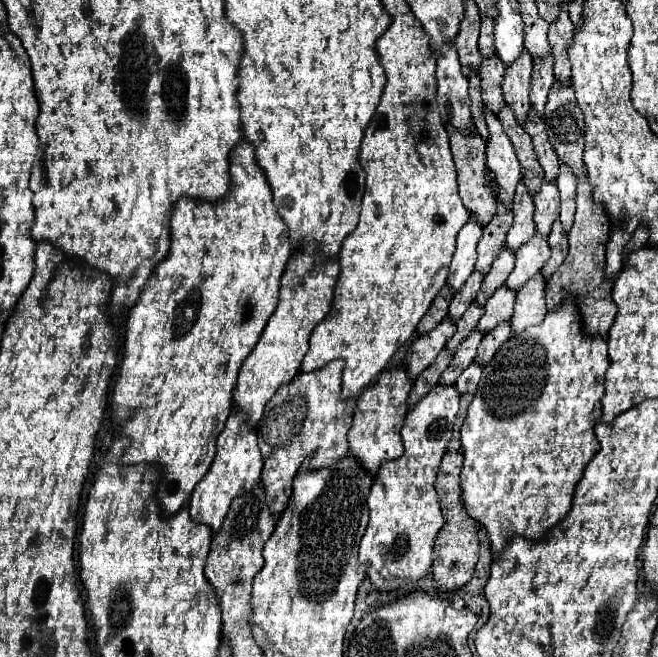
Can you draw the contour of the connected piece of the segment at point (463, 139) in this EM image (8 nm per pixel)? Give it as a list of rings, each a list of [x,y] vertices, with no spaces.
[[[447,124],[445,128],[451,138],[451,152],[453,152],[455,166],[457,166],[459,196],[461,196],[465,208],[469,212],[473,212],[477,216],[477,220],[481,220],[481,224],[485,226],[493,218],[493,212],[495,212],[495,198],[485,184],[485,140],[481,136],[477,136],[479,132],[475,128],[469,128],[465,132],[453,128],[451,124]]]

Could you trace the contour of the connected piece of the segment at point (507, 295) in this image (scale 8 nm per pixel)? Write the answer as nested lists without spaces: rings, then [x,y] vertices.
[[[499,286],[495,290],[495,294],[489,298],[489,302],[485,304],[485,314],[479,320],[479,332],[489,332],[491,328],[495,328],[497,324],[501,324],[503,320],[509,320],[509,316],[513,314],[513,306],[515,306],[515,290],[511,290],[509,286]]]

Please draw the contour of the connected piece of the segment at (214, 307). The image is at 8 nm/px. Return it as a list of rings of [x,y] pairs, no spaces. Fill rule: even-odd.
[[[241,138],[239,144],[233,146],[233,152],[229,152],[229,174],[231,174],[231,186],[229,192],[219,198],[217,202],[207,202],[207,200],[195,200],[195,198],[179,198],[173,206],[171,212],[171,248],[169,254],[165,256],[165,260],[161,260],[151,278],[147,280],[137,304],[129,310],[127,314],[127,334],[125,334],[125,348],[123,348],[123,360],[119,366],[119,376],[113,388],[113,396],[111,396],[111,406],[113,406],[113,414],[115,414],[115,422],[119,424],[115,430],[129,436],[131,438],[131,446],[127,448],[127,452],[123,454],[123,462],[149,462],[149,464],[157,464],[163,470],[163,480],[159,482],[159,490],[157,490],[157,498],[161,504],[163,514],[175,514],[179,508],[183,508],[189,502],[189,496],[195,488],[195,484],[207,474],[213,458],[215,458],[215,440],[221,434],[221,430],[225,428],[225,420],[231,414],[231,406],[233,406],[233,388],[237,386],[237,374],[241,364],[245,362],[245,358],[251,354],[251,350],[255,348],[255,344],[259,342],[259,336],[269,320],[269,316],[275,312],[277,302],[279,302],[279,280],[281,274],[285,270],[285,264],[291,256],[291,240],[289,240],[289,230],[287,224],[281,220],[281,216],[275,210],[273,204],[273,194],[271,194],[271,186],[267,182],[265,172],[259,168],[257,160],[255,160],[255,150],[253,146]]]

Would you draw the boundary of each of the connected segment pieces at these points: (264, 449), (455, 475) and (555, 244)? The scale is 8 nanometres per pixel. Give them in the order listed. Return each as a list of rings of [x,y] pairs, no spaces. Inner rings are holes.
[[[333,360],[327,366],[309,374],[299,372],[295,380],[275,392],[273,400],[267,402],[265,414],[257,424],[259,448],[265,458],[261,480],[267,490],[267,504],[275,516],[285,510],[293,478],[301,464],[311,458],[311,466],[331,466],[347,452],[347,432],[351,428],[353,412],[347,412],[347,400],[341,396],[341,372],[343,360]]]
[[[455,450],[447,452],[441,460],[439,476],[437,476],[437,482],[435,482],[435,490],[439,494],[445,526],[439,530],[439,534],[435,538],[435,548],[433,548],[435,554],[433,554],[431,574],[433,574],[433,578],[437,580],[437,584],[443,592],[459,588],[465,582],[469,582],[471,576],[473,576],[473,568],[477,564],[477,558],[479,558],[477,522],[471,516],[467,516],[463,500],[461,500],[461,482],[459,482],[461,466],[463,466],[463,454],[455,452]]]
[[[557,220],[557,224],[553,224],[553,228],[551,228],[549,246],[551,246],[551,258],[545,262],[545,266],[543,266],[543,270],[541,270],[541,274],[543,274],[545,278],[549,278],[549,276],[563,264],[563,260],[565,260],[565,256],[567,256],[567,236],[565,236],[565,232],[563,232],[559,220]]]

